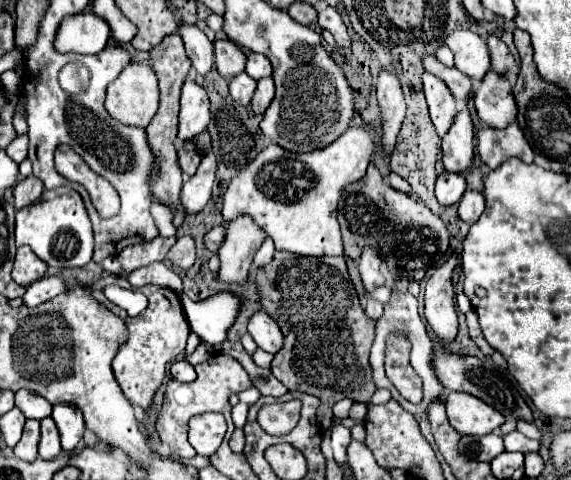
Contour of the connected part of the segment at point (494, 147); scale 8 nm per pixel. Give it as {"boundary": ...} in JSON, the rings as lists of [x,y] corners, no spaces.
{"boundary":[[[517,122],[503,130],[483,126],[477,132],[477,150],[479,150],[481,160],[491,170],[501,166],[511,156],[517,156],[525,164],[533,162],[533,148],[529,146],[529,142]]]}

